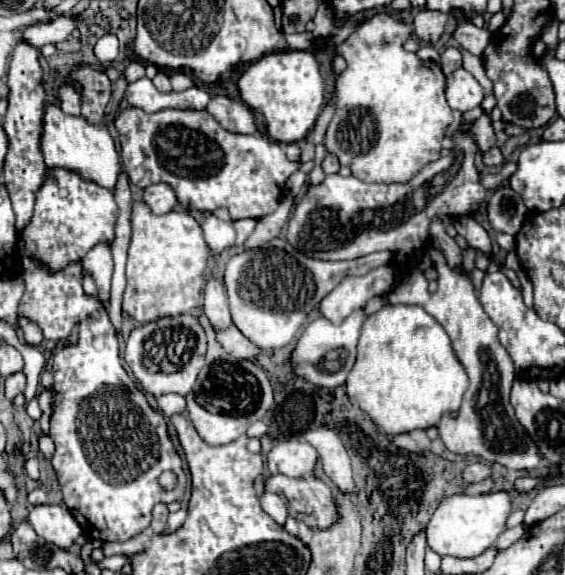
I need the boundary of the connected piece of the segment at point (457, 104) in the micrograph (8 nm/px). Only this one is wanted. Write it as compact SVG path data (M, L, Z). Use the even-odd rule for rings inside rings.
M456 69L446 77L446 101L454 111L470 111L484 99L480 83L466 69Z

